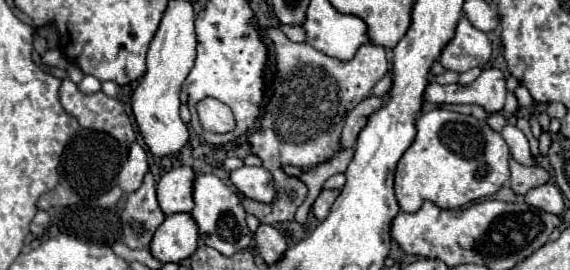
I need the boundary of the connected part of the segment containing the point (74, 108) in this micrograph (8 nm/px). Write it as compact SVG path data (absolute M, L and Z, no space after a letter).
M64 78L60 86L60 102L82 128L112 134L118 142L134 142L136 134L132 122L116 98L110 98L104 92L82 94L70 78Z

